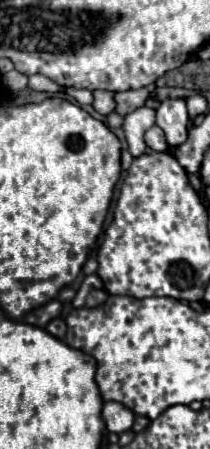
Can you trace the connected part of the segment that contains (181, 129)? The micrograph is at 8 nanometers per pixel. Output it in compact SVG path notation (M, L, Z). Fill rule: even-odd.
M164 99L156 109L156 125L164 131L170 147L178 147L186 141L188 119L184 99Z

